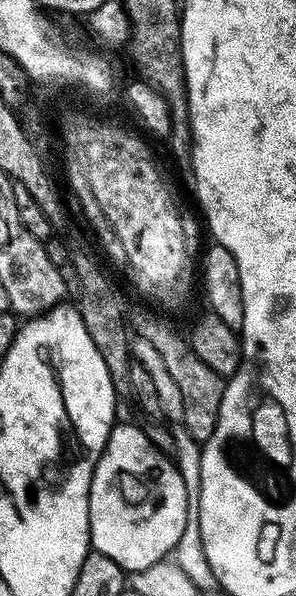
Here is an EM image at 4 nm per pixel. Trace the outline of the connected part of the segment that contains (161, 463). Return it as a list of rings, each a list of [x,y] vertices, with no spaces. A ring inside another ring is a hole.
[[[113,424],[106,447],[96,461],[88,492],[88,535],[95,552],[114,559],[129,574],[165,560],[186,528],[187,493],[175,460],[154,447],[139,424]]]

